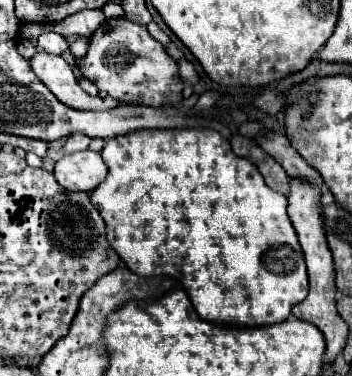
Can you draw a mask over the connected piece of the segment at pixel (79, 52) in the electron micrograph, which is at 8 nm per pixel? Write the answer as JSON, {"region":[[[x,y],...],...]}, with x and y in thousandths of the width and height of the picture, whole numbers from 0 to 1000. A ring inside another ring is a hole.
{"region":[[[219,98],[213,109],[196,114],[196,136],[202,136],[202,146],[207,146],[219,162],[241,152],[247,125],[253,125],[253,104],[247,104],[247,98]]]}

